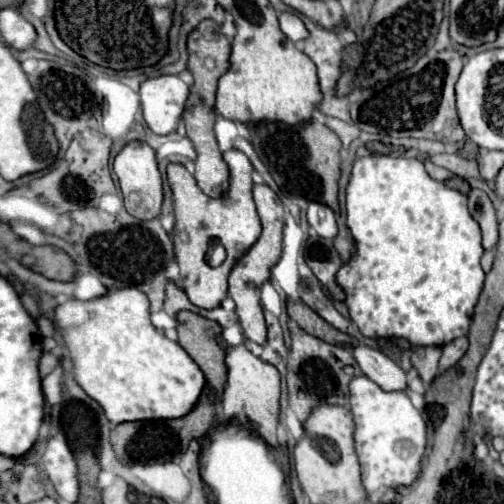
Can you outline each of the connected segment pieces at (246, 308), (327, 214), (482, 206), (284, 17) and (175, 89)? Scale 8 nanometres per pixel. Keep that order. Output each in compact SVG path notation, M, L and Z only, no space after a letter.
M254 184L254 202L258 216L262 220L262 234L260 238L252 244L252 248L234 264L230 276L228 276L228 296L236 302L236 314L240 318L240 324L244 328L244 334L256 342L264 344L266 342L266 324L264 324L264 314L262 314L262 304L260 304L260 284L270 278L270 268L278 262L280 252L282 252L282 226L284 226L284 208L276 192L266 186L266 184Z
M310 202L308 204L308 224L316 230L316 234L320 234L322 238L334 238L338 234L338 226L336 226L336 218L334 218L334 210L328 208L322 202Z
M472 188L468 194L468 208L472 218L480 224L484 250L494 250L498 244L498 220L488 194L480 188Z
M290 12L280 14L280 28L292 42L300 42L300 40L308 38L308 30L296 14L290 14Z
M172 74L146 78L140 84L142 112L146 126L156 134L170 134L180 124L188 100L188 86Z

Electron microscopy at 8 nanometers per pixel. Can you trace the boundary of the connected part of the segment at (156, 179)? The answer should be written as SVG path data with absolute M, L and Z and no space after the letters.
M140 140L128 142L114 158L114 172L118 176L118 182L124 194L126 210L140 220L152 220L158 214L162 204L162 178L158 172L154 150Z

